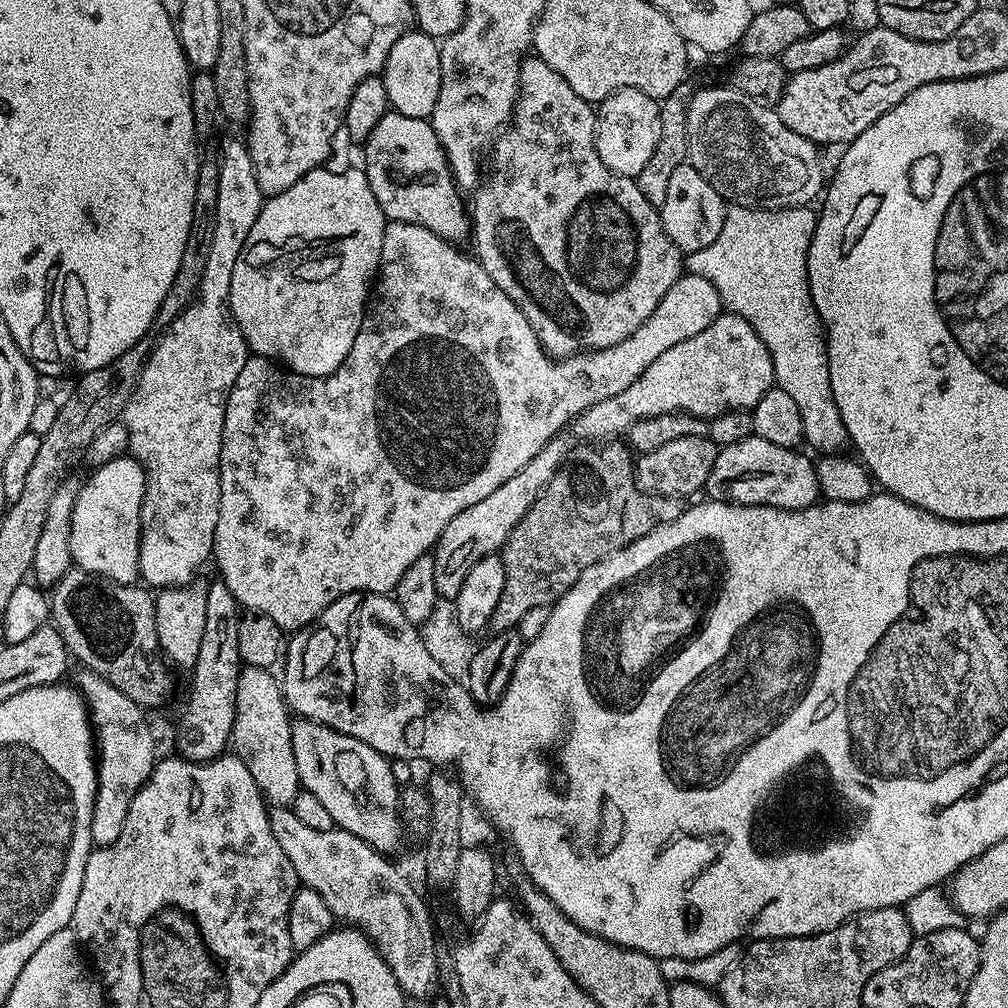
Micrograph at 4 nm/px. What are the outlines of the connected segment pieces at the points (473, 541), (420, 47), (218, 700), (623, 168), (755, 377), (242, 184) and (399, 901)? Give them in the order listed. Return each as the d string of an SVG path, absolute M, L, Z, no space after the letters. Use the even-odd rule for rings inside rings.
M563 439L551 440L545 448L538 450L538 454L534 454L534 458L530 458L530 462L526 462L526 466L522 466L522 470L518 470L518 474L514 474L514 478L502 482L494 494L482 498L482 502L474 502L474 506L450 518L450 526L442 530L436 547L430 553L434 558L434 590L441 601L454 602L458 598L458 590L462 590L462 582L466 582L466 574L470 574L470 566L503 549L514 526L522 522L530 506L534 506L550 478L554 478L569 455L570 447Z
M419 30L404 32L402 38L390 46L382 75L391 111L428 120L434 110L434 102L438 102L438 90L442 86L440 44Z
M213 579L213 584L206 587L206 623L202 633L202 643L198 649L198 662L190 670L192 676L192 689L188 692L188 705L176 724L176 748L185 760L193 760L199 764L206 760L214 760L218 756L225 755L232 739L232 727L234 726L234 714L236 713L236 691L238 690L238 674L242 667L242 661L238 654L238 626L240 625L241 609L236 603L234 594L230 594L230 586L226 586L223 580Z
M620 88L599 101L596 118L596 149L598 158L616 176L635 177L650 162L660 137L660 104L637 88Z
M724 310L721 311L718 318L714 318L714 322L710 322L710 326L706 326L706 330L701 330L700 333L694 334L694 338L686 338L686 342L678 342L678 346L670 346L670 350L665 350L660 357L654 358L654 362L650 362L650 366L646 366L646 370L642 370L642 374L638 378L634 378L634 382L630 382L630 386L626 386L626 390L622 390L622 394L614 394L614 398L606 398L594 406L590 406L582 415L576 417L570 425L570 432L573 432L580 439L580 442L612 442L617 438L623 437L627 433L628 428L634 426L634 422L645 420L646 418L654 418L662 414L685 412L688 416L711 418L718 414L733 412L739 408L750 410L756 405L758 398L762 398L762 394L766 394L766 390L770 390L773 387L774 362L770 362L770 350L766 350L766 342L762 342L762 338L758 338L758 330L754 330L754 326L750 326L750 322L746 322L746 318Z
M243 139L224 140L218 152L218 200L214 238L209 258L202 273L195 299L159 333L160 341L151 345L151 352L137 379L132 395L125 402L122 422L128 431L128 452L144 471L144 497L140 511L139 577L159 590L191 583L200 566L211 559L214 529L220 505L220 455L222 426L226 418L226 402L242 366L246 366L250 349L238 322L228 305L230 278L234 262L246 246L246 238L262 210L266 199L254 174L254 162Z
M288 806L269 807L268 817L270 830L274 830L274 839L278 842L278 846L282 846L286 858L290 858L290 866L294 866L297 881L303 887L318 890L322 902L330 906L332 915L337 921L359 928L375 944L386 966L390 966L405 997L413 1001L414 999L427 1001L433 995L431 992L435 988L437 991L440 984L440 967L436 957L438 945L436 932L432 929L432 916L428 913L423 898L418 893L412 892L411 882L388 861L391 859L387 855L377 852L372 845L350 834L345 828L333 826L330 830L314 830L310 826L305 826L300 819L294 818L292 809Z

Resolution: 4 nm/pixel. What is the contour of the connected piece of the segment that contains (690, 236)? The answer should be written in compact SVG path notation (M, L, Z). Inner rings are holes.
M686 162L678 166L678 170L674 170L666 190L666 202L662 202L658 211L670 242L674 242L674 246L680 249L681 253L687 254L702 250L702 246L710 246L710 242L718 238L722 231L726 202L718 194L718 190L714 190L714 186L710 186L710 182L706 182L706 178L698 174L696 167Z

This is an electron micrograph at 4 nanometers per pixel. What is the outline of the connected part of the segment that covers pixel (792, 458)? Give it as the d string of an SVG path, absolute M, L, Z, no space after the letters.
M747 436L742 442L717 451L714 470L710 470L706 485L707 495L713 500L727 500L729 504L757 504L786 510L808 508L821 499L820 483L815 463L800 454L790 448L774 446L774 442L766 442L766 438Z

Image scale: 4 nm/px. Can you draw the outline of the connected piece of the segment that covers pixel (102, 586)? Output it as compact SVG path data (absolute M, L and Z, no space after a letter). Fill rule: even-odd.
M74 566L51 589L50 620L62 634L69 653L75 659L77 656L87 671L106 678L110 686L118 686L118 690L122 690L126 698L145 710L156 708L163 702L164 695L172 684L172 676L168 673L169 665L162 659L156 629L156 602L147 587L119 584Z

